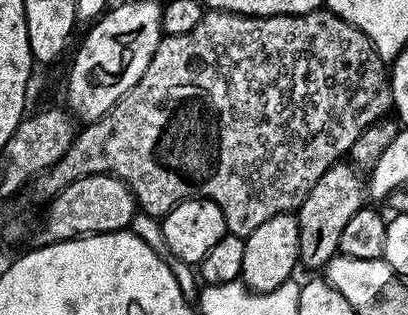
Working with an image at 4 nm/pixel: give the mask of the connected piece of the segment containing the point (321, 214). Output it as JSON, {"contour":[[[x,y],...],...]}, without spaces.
{"contour":[[[337,162],[318,178],[318,182],[306,194],[295,213],[298,222],[299,263],[308,268],[322,270],[340,251],[340,239],[346,222],[358,214],[358,210],[366,204],[366,184],[361,173],[351,163]]]}

